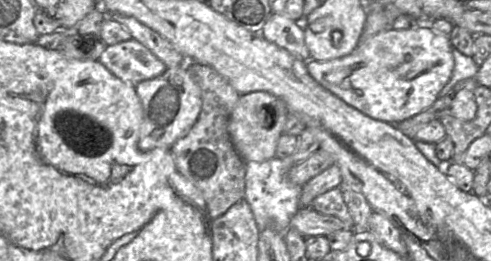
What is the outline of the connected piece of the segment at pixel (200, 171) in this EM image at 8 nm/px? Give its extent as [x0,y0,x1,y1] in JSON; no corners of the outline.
[169,62,246,220]

